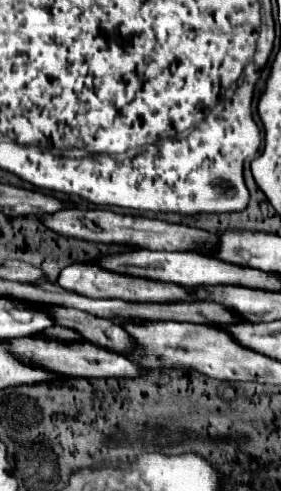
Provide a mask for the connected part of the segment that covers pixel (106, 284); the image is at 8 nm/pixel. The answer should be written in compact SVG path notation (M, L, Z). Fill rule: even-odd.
M73 263L73 265L65 267L61 271L57 283L67 291L75 291L79 295L93 297L93 299L123 299L123 301L139 301L139 303L143 303L143 301L161 303L161 301L195 299L181 285L149 281L149 279L137 279L137 277L129 277L129 275L117 275L117 273L111 273L111 271L101 271L101 267L93 267L93 263Z

